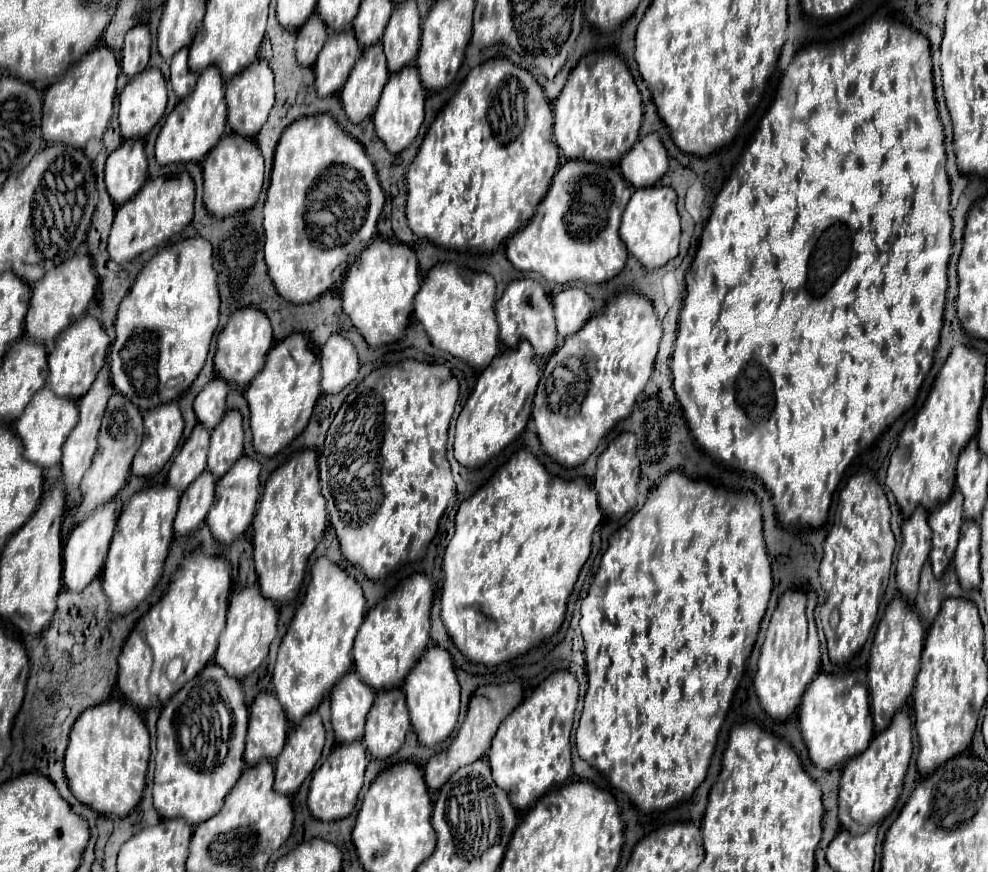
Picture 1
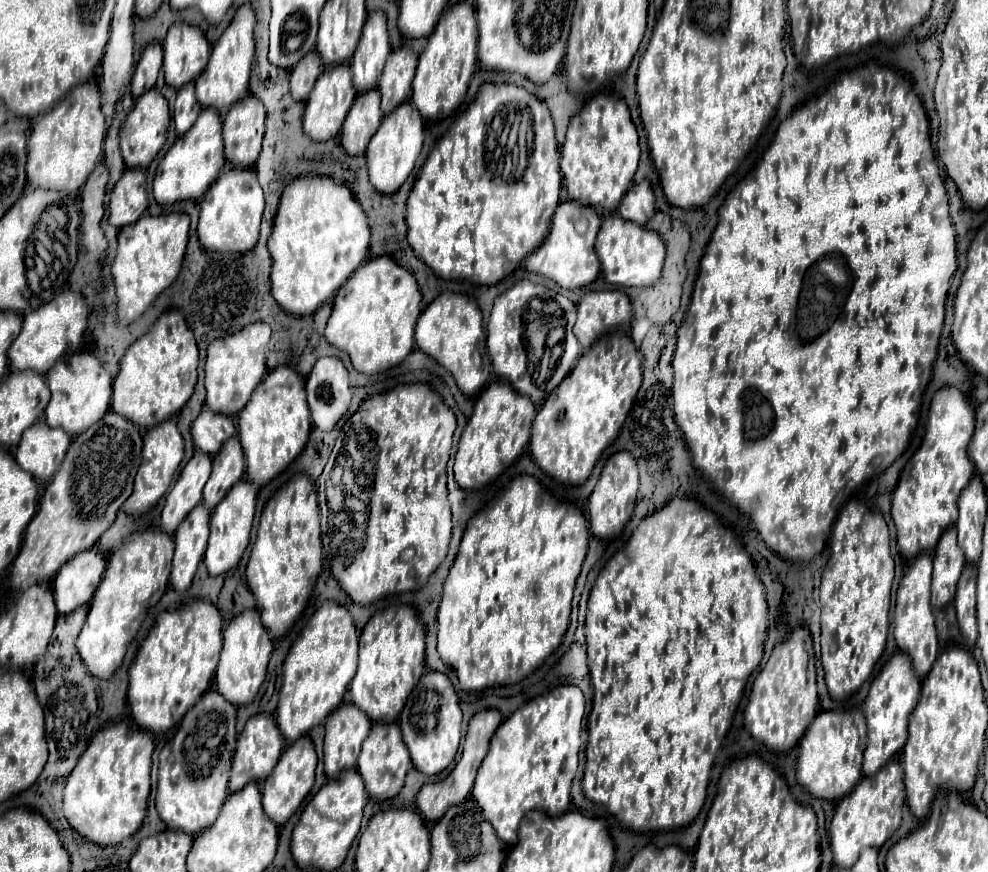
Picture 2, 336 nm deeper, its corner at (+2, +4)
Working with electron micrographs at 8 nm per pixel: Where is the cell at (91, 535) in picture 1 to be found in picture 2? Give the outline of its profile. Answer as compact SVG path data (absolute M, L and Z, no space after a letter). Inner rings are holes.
M96 545L64 563L64 567L54 579L54 597L58 613L66 615L76 607L88 605L104 571L106 557L104 551Z

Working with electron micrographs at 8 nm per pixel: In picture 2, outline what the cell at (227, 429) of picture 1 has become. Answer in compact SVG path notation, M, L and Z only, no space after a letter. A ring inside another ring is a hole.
M232 437L212 459L212 475L204 487L204 503L210 509L216 507L216 503L220 503L220 499L226 495L226 491L244 477L244 471L244 451L238 437Z

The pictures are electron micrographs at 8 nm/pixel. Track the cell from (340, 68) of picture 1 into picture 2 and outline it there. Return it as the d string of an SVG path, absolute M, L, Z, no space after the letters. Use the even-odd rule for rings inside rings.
M340 63L340 65L332 65L332 67L326 67L308 101L306 101L306 113L304 113L304 131L308 137L312 137L314 141L326 141L330 137L336 137L342 129L342 123L344 123L344 117L348 113L348 109L352 107L356 99L356 89L352 85L352 71L350 71L350 65L348 63Z

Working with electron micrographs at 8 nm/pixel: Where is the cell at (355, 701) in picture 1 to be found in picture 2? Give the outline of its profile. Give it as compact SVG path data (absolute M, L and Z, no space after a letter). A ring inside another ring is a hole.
M342 703L326 719L324 737L324 765L326 775L336 779L340 771L354 767L362 741L366 739L372 721L354 703Z

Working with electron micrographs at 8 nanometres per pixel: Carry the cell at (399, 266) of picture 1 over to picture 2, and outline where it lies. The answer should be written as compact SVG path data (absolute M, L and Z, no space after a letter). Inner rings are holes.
M388 255L370 259L340 287L324 337L350 355L356 371L366 375L382 373L402 363L414 349L414 325L420 315L420 301L422 295L410 271Z

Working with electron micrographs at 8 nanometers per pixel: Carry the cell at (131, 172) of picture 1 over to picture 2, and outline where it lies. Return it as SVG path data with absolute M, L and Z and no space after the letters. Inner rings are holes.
M140 167L126 169L110 195L110 223L124 227L134 223L148 207L146 175Z

